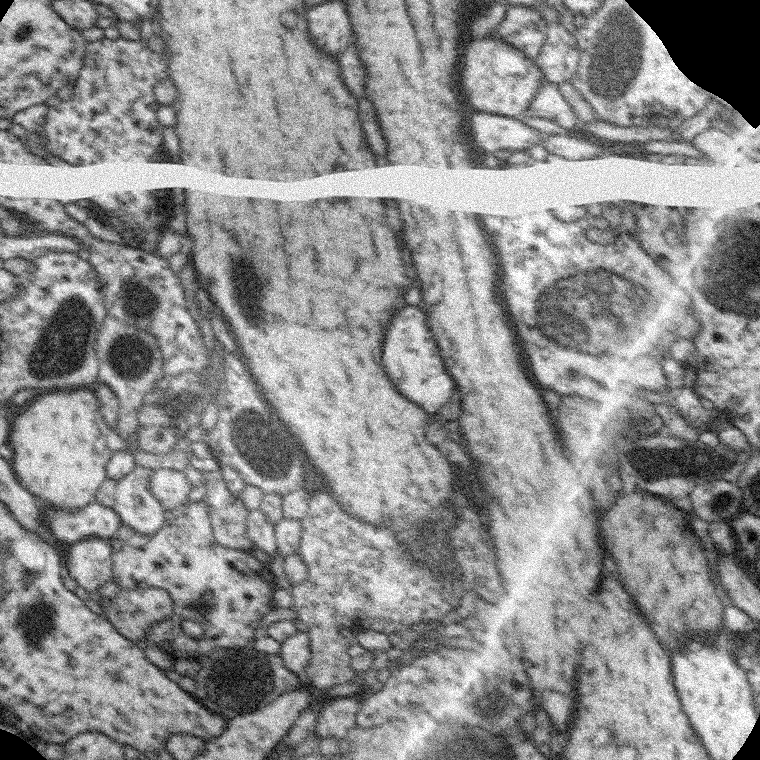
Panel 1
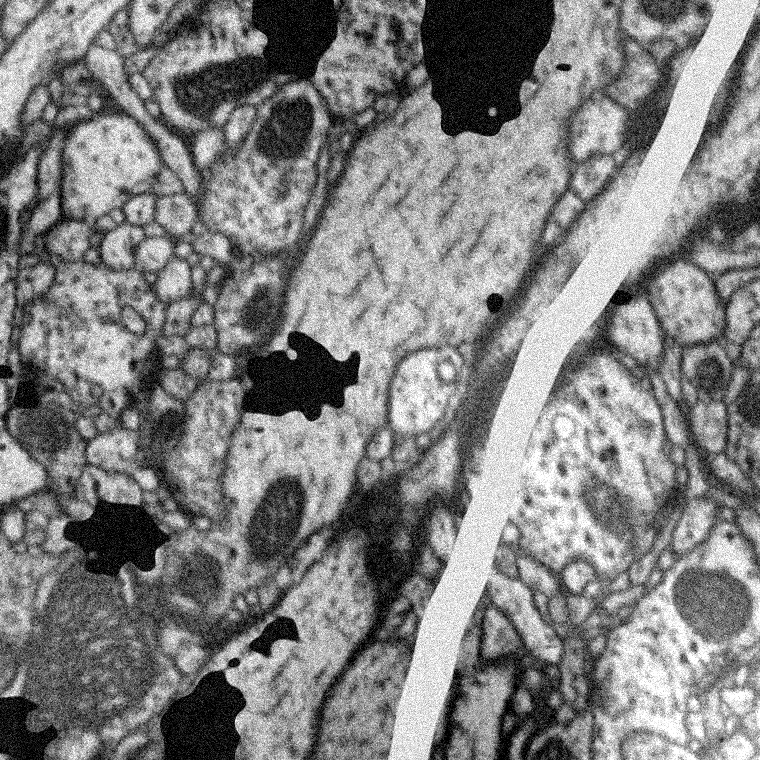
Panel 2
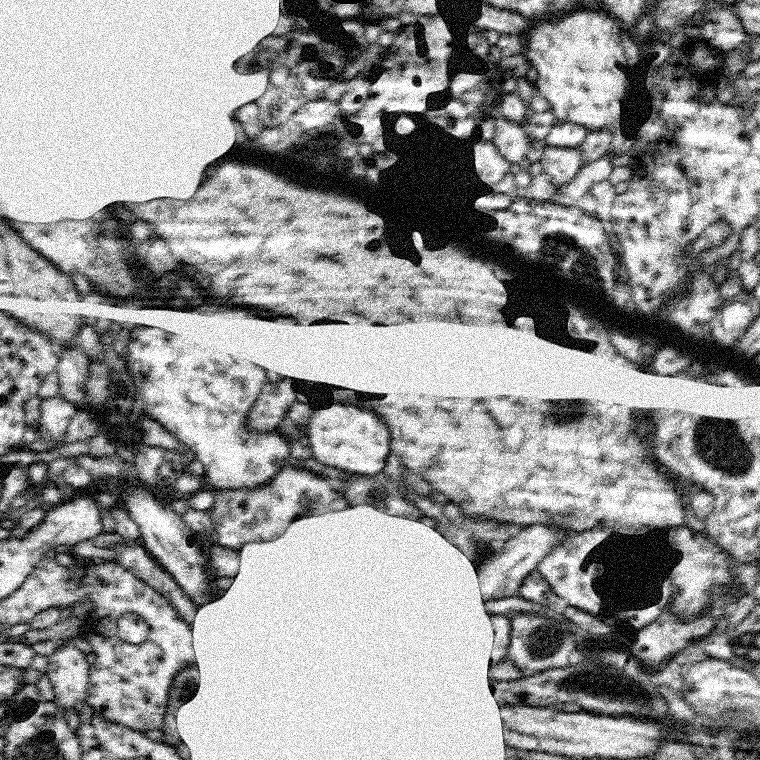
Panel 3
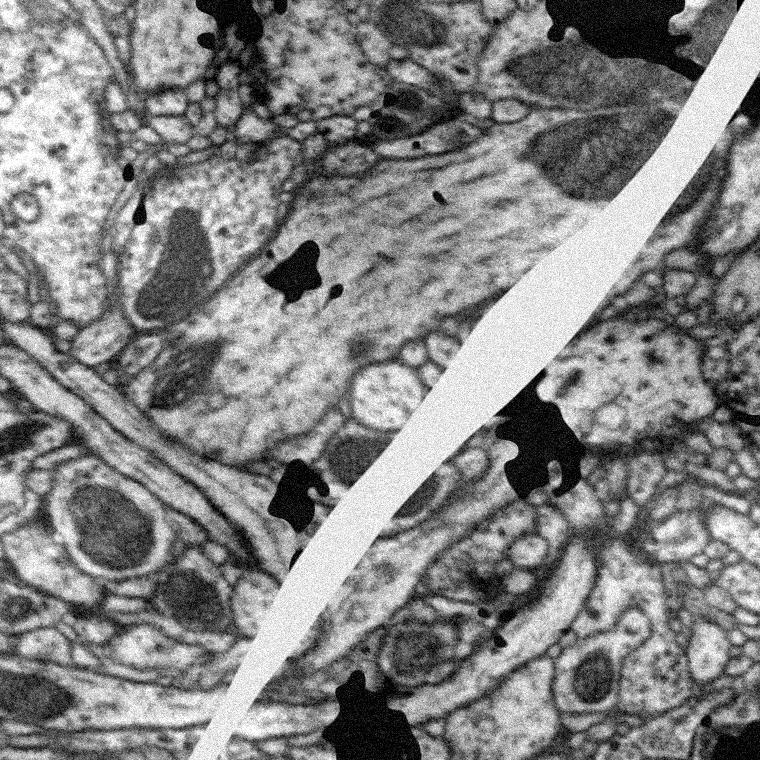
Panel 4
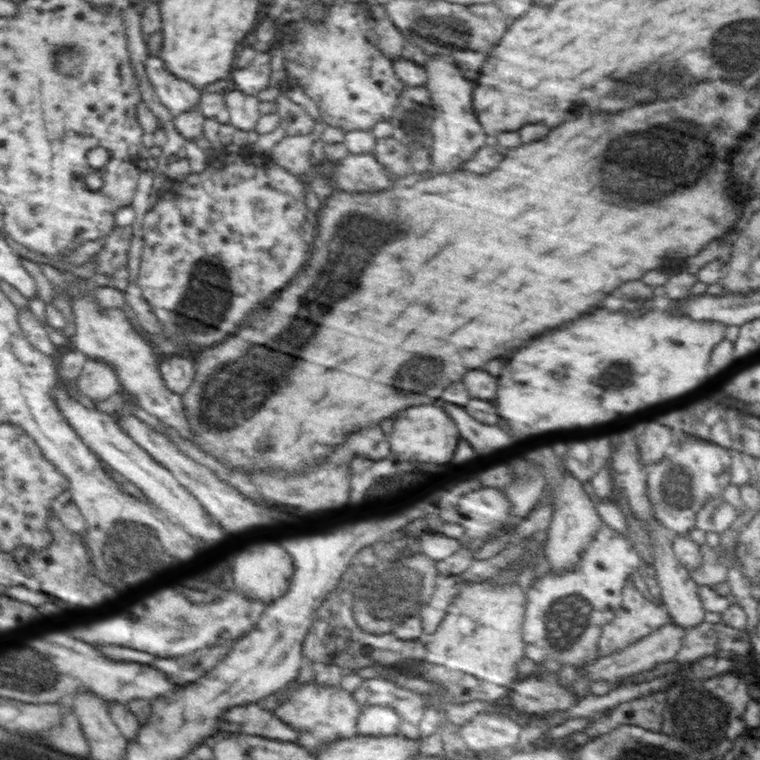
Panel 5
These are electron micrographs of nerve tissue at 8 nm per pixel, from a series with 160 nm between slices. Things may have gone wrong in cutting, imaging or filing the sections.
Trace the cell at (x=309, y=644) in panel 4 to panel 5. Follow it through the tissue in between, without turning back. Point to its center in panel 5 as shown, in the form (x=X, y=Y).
(x=261, y=571)

